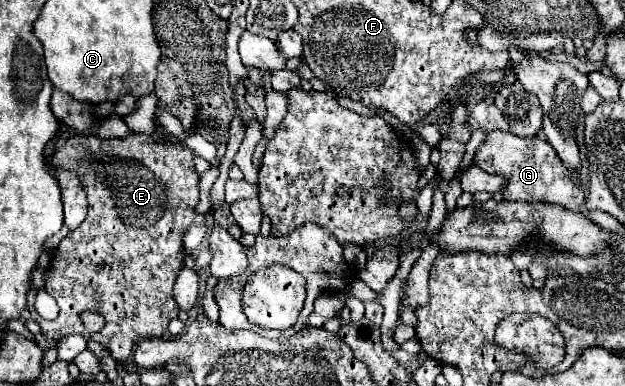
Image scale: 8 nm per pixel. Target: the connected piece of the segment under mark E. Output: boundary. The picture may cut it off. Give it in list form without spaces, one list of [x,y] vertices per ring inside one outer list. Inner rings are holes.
[[[82,133],[70,137],[70,143],[54,153],[52,165],[78,173],[80,183],[88,193],[88,215],[84,223],[76,231],[70,231],[68,237],[58,245],[52,269],[48,271],[48,283],[44,291],[56,299],[60,315],[54,321],[32,315],[32,319],[40,323],[46,337],[60,341],[78,333],[86,341],[92,339],[108,347],[116,361],[126,361],[140,339],[160,337],[168,329],[168,323],[178,317],[180,307],[174,301],[172,285],[184,267],[186,253],[182,239],[190,227],[204,223],[196,223],[194,209],[200,181],[194,173],[194,151],[184,147],[168,133],[166,139],[170,145],[160,145],[156,137],[140,133],[130,133],[124,139],[100,139],[94,133]],[[84,311],[96,311],[106,319],[102,331],[90,333],[84,329],[80,319]]]

